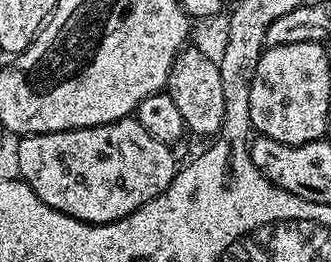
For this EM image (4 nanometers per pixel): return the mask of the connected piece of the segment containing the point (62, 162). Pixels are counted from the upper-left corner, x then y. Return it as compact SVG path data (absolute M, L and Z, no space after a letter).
M134 119L56 133L32 133L18 146L19 177L51 209L104 225L137 211L161 195L177 172L172 146L161 143Z

